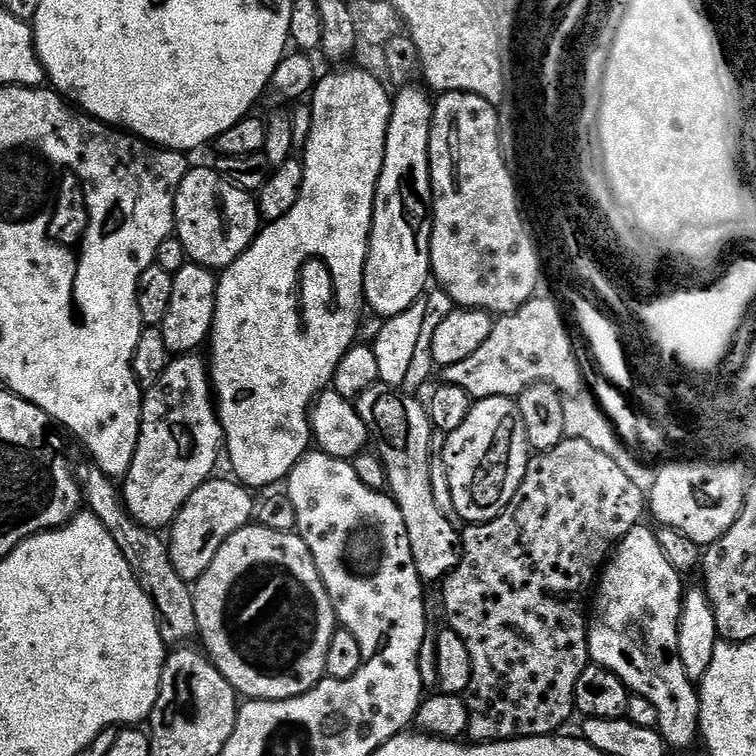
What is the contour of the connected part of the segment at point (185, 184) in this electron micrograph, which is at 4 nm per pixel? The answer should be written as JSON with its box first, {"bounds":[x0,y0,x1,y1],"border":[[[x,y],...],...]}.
{"bounds":[174,167,261,270],"border":[[[189,167],[176,195],[174,235],[186,246],[191,263],[213,270],[229,268],[252,245],[261,227],[258,200],[253,193],[234,186],[215,167]]]}

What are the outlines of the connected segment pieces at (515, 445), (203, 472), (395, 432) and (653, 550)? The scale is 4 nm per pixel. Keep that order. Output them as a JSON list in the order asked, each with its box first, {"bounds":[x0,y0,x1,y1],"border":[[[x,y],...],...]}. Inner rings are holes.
[{"bounds":[444,396,529,525],"border":[[[506,396],[475,401],[470,414],[466,414],[466,422],[458,430],[447,433],[444,440],[446,478],[450,478],[454,510],[458,510],[461,521],[465,525],[485,524],[498,518],[510,498],[514,498],[518,486],[522,486],[529,459],[519,403]]]},{"bounds":[122,354,224,530],"border":[[[189,354],[169,359],[166,370],[154,386],[143,393],[140,405],[140,437],[134,450],[134,462],[122,478],[122,497],[125,507],[143,527],[164,530],[182,506],[206,481],[213,479],[216,463],[222,460],[224,448],[224,431],[220,428],[220,417],[216,414],[210,368],[205,357]]]},{"bounds":[354,382,462,582],"border":[[[377,382],[356,397],[354,403],[384,464],[388,475],[387,491],[398,510],[402,510],[402,522],[406,522],[406,534],[410,534],[410,554],[414,554],[414,566],[420,579],[440,582],[458,566],[462,536],[434,503],[434,486],[430,482],[434,429],[425,401],[415,400],[406,393]]]},{"bounds":[588,526,700,749],"border":[[[637,526],[626,533],[598,577],[594,619],[588,626],[588,658],[606,670],[614,670],[631,695],[647,698],[653,704],[658,710],[656,728],[669,749],[692,748],[700,740],[700,693],[686,674],[678,654],[680,601],[684,599],[686,588],[680,585],[681,573],[676,572],[666,554],[662,554],[655,531],[644,527]]]}]

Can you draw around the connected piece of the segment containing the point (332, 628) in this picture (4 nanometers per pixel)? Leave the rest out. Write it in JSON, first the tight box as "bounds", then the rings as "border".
{"bounds":[192,522,338,700],"border":[[[253,522],[248,527],[230,534],[230,538],[222,542],[222,550],[214,554],[214,562],[210,562],[206,574],[202,574],[202,578],[195,581],[192,597],[194,598],[194,614],[198,614],[199,639],[201,641],[204,639],[203,647],[212,663],[232,683],[232,687],[241,697],[248,700],[285,700],[306,694],[318,681],[325,679],[326,654],[330,651],[330,638],[334,638],[338,621],[330,594],[318,574],[318,566],[314,566],[314,558],[306,542],[302,542],[302,538],[296,532],[270,530],[263,528],[259,522]]]}

